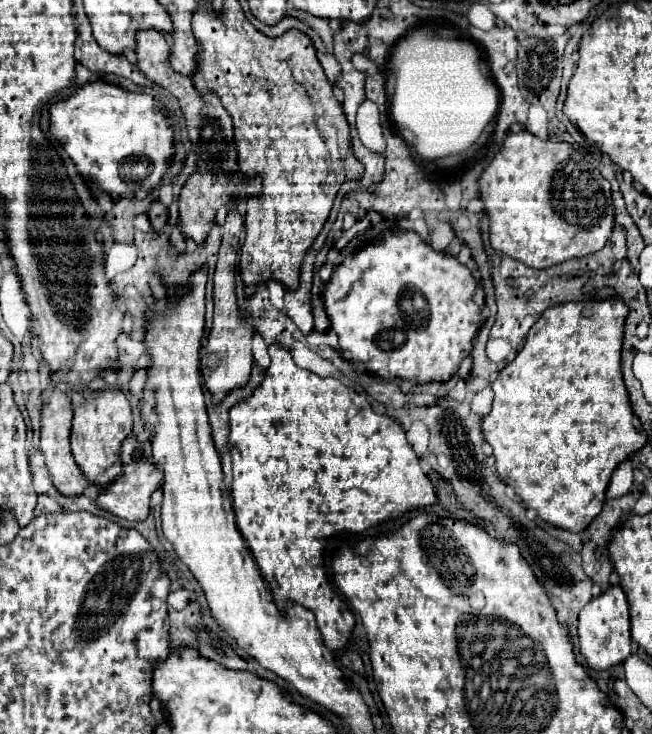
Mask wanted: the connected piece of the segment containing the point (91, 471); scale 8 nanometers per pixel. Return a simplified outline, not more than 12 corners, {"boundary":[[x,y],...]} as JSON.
{"boundary":[[125,394],[75,406],[71,450],[97,488],[121,476],[133,432]]}

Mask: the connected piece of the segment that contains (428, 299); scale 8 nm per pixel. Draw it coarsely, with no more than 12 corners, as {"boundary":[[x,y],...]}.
{"boundary":[[415,232],[331,276],[325,312],[369,372],[447,382],[477,282]]}

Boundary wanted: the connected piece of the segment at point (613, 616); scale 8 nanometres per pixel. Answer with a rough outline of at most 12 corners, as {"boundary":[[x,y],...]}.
{"boundary":[[607,588],[579,614],[579,648],[589,668],[631,654],[629,606]]}

